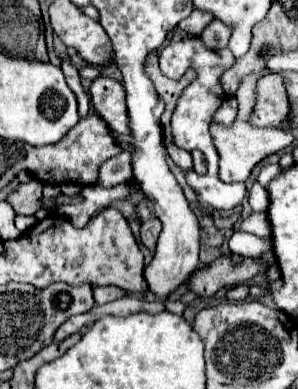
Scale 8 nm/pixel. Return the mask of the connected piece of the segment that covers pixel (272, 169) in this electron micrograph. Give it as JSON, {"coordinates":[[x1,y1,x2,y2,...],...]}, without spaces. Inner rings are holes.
{"coordinates":[[265,164,263,168,261,168,261,172,259,172,259,176,257,176,257,182,261,184,261,186,267,186,277,174,279,174,279,164]]}

